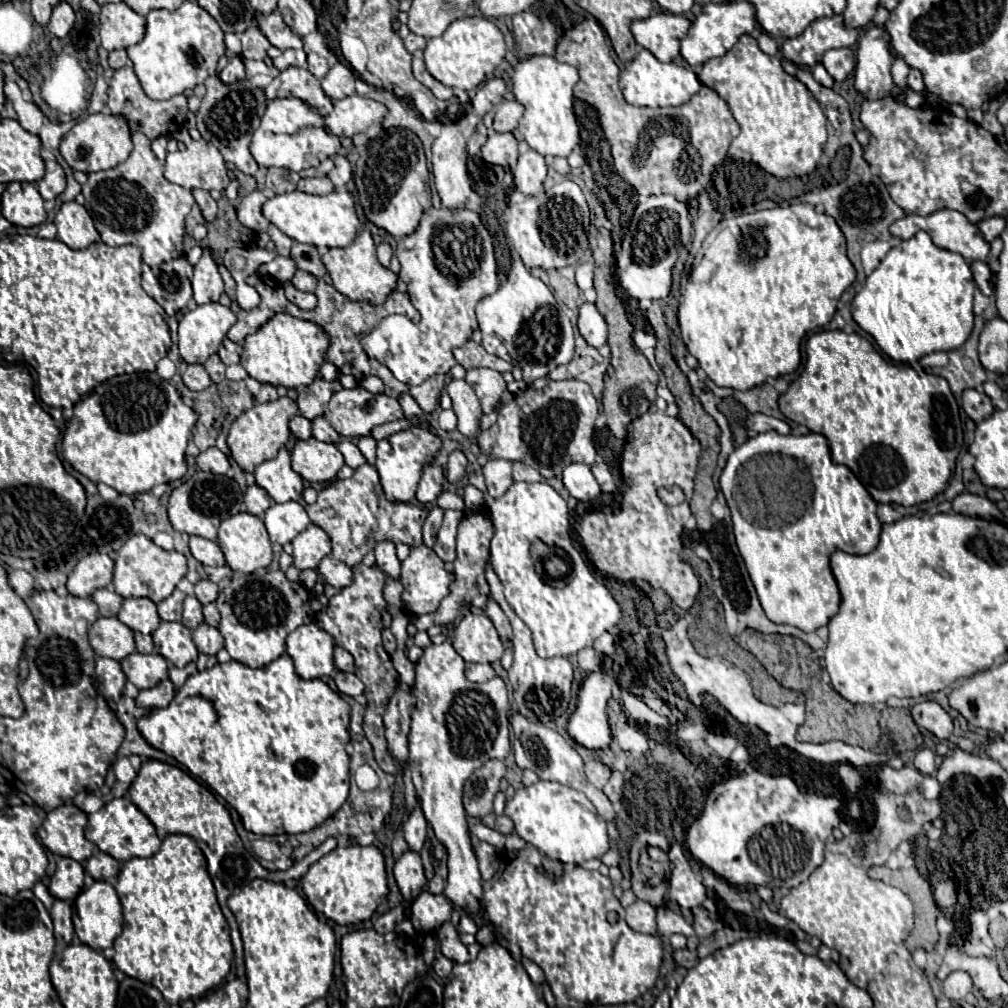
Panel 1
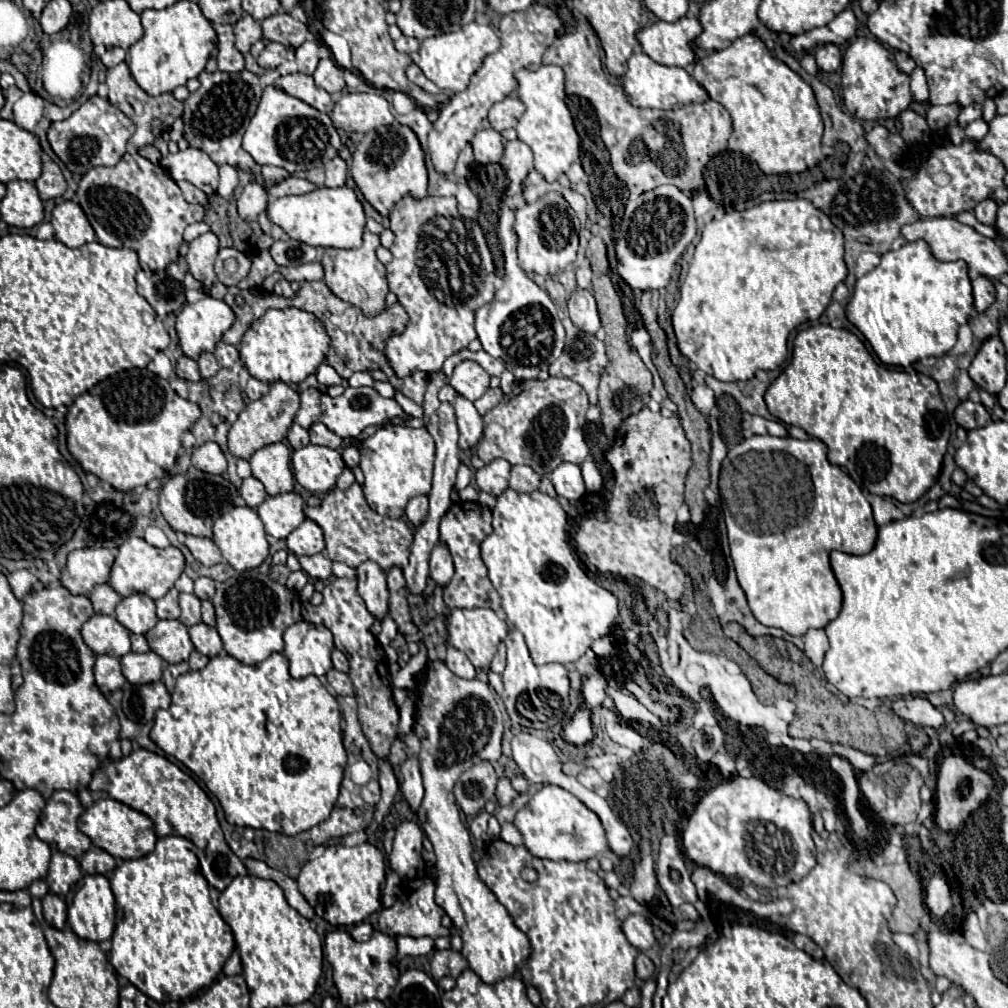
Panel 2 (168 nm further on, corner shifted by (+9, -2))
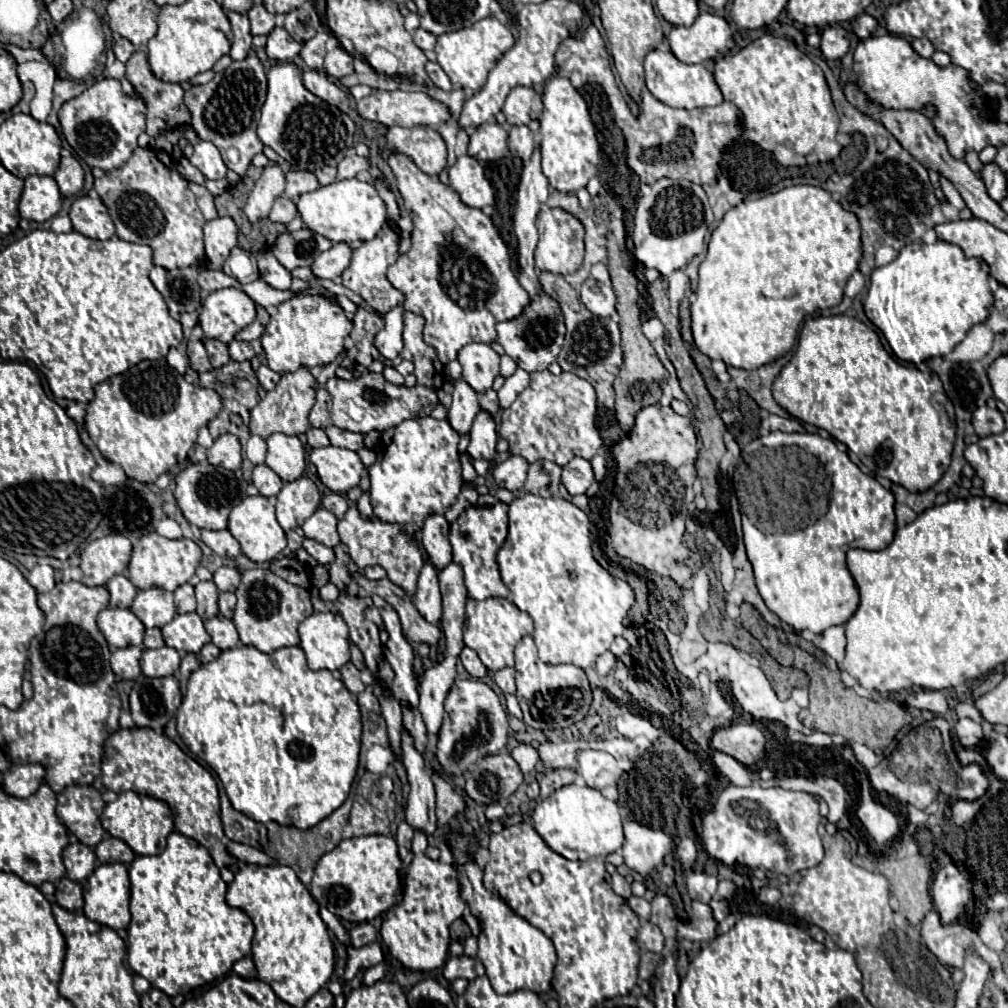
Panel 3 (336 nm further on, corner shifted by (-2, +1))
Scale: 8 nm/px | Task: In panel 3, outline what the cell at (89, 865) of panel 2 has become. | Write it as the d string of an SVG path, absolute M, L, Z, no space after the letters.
M106 835L96 847L96 857L100 863L124 863L124 865L128 865L134 861L136 855L124 841Z

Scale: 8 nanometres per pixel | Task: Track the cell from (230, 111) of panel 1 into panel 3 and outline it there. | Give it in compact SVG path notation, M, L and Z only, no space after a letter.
M248 55L244 61L234 61L228 69L216 73L210 83L186 91L184 101L192 113L192 127L198 139L214 143L222 153L226 167L244 175L252 157L264 149L256 135L258 115L266 101L266 71L258 57Z

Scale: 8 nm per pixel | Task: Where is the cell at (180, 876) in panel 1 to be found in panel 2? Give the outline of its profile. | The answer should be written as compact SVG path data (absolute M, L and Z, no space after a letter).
M181 836L159 838L155 850L149 856L123 860L111 876L111 890L115 894L117 906L117 926L111 938L113 948L109 952L109 962L117 974L125 976L143 994L161 1004L187 998L201 988L211 986L235 948L235 938L229 924L211 904L209 884L199 870L199 860L193 848L193 842Z

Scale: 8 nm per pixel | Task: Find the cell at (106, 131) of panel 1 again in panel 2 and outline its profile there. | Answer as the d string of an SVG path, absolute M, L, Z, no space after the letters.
M91 96L83 102L69 118L53 122L47 130L49 144L53 152L65 162L65 166L75 174L85 174L97 166L115 166L119 158L127 152L127 142L135 132L135 124L115 108L107 98Z

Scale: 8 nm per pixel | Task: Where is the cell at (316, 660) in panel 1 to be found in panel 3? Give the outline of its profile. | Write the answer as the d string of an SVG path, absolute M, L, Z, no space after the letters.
M312 613L300 627L300 647L306 653L308 667L318 669L340 669L350 659L350 639L344 619L336 613Z

